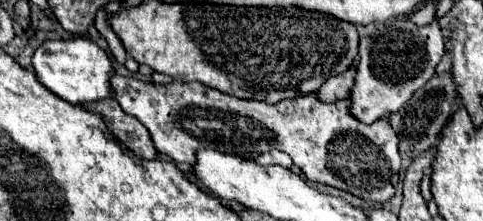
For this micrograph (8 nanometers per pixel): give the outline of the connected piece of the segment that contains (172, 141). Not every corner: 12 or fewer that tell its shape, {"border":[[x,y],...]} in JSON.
{"border":[[114,75],[156,149],[288,153],[308,181],[376,203],[402,167],[388,119],[348,97],[268,105],[198,81]]}

